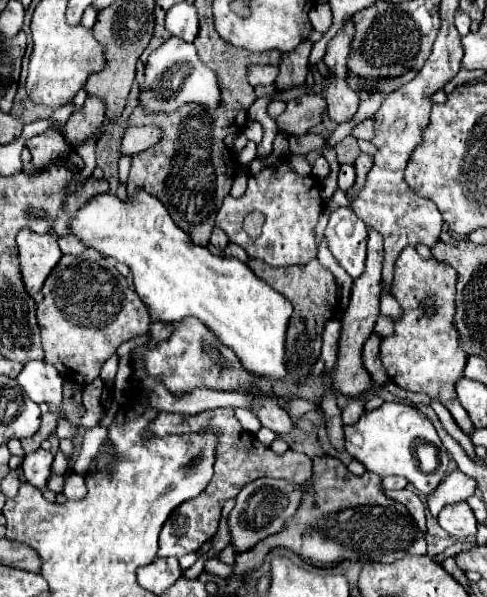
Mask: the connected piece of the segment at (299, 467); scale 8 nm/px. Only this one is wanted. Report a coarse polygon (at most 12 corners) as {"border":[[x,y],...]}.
{"border":[[230,407],[160,413],[142,435],[216,435],[214,477],[170,513],[158,557],[198,551],[246,483],[306,483],[310,457],[272,453]]}

